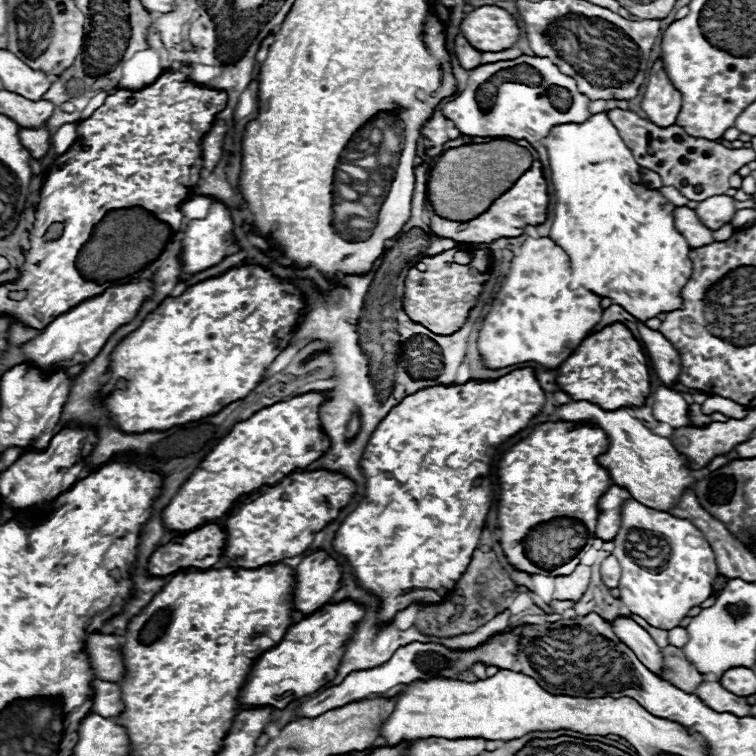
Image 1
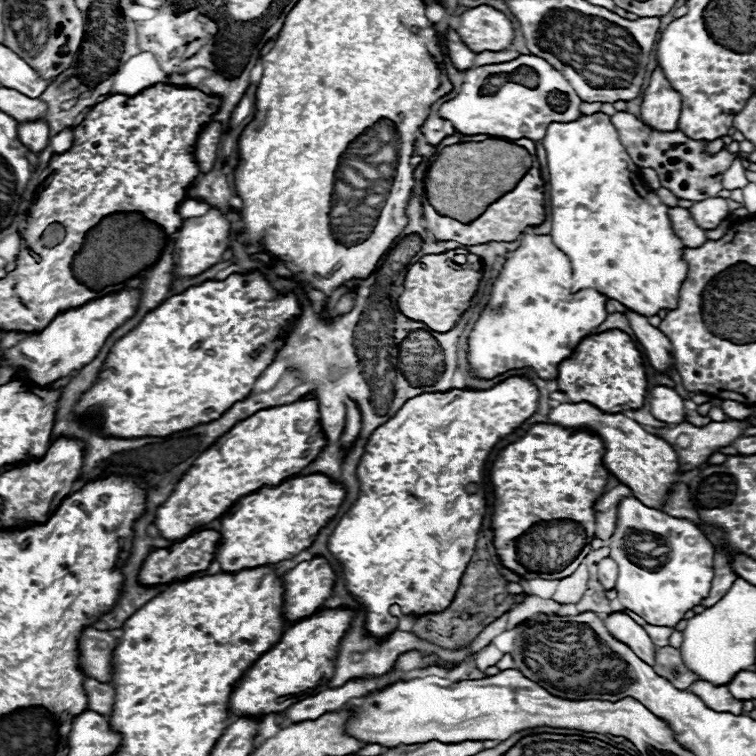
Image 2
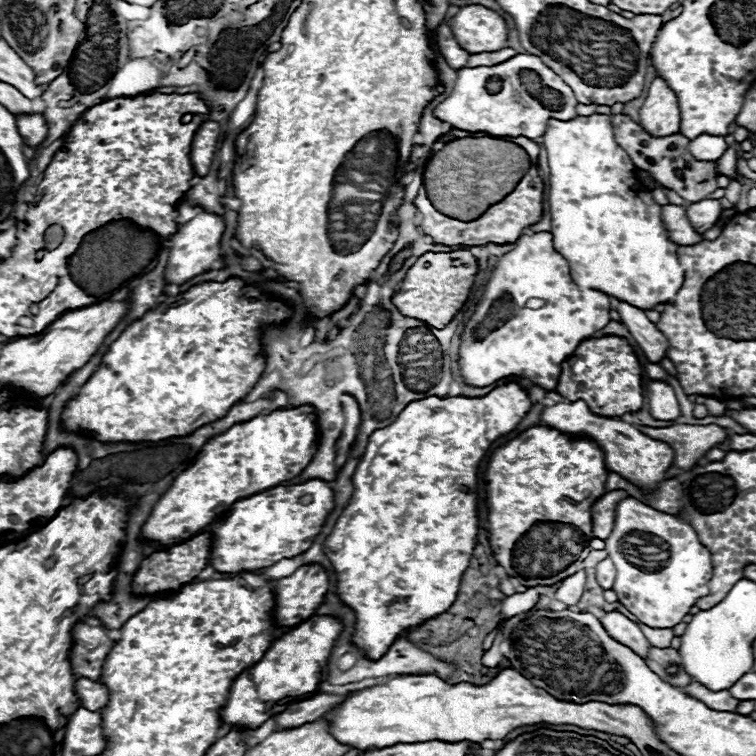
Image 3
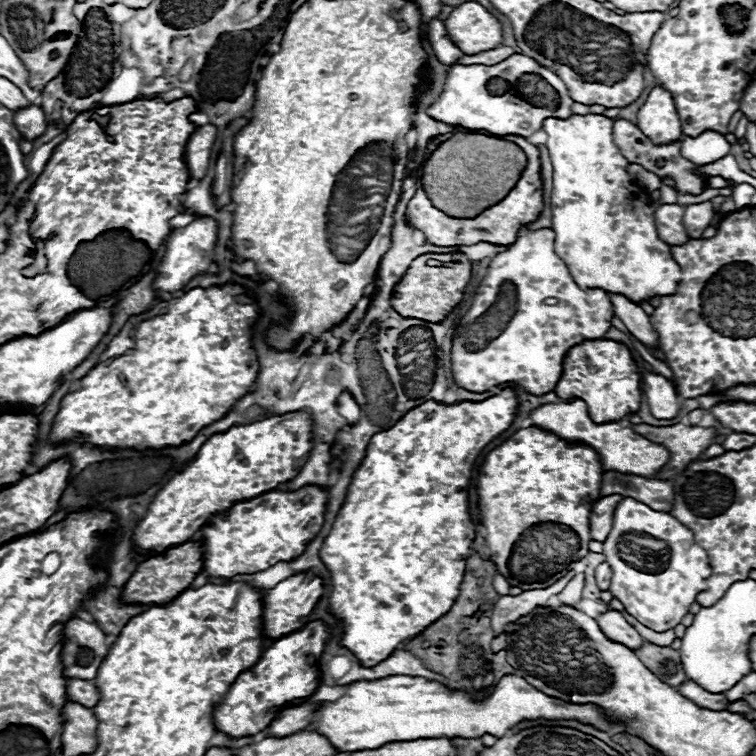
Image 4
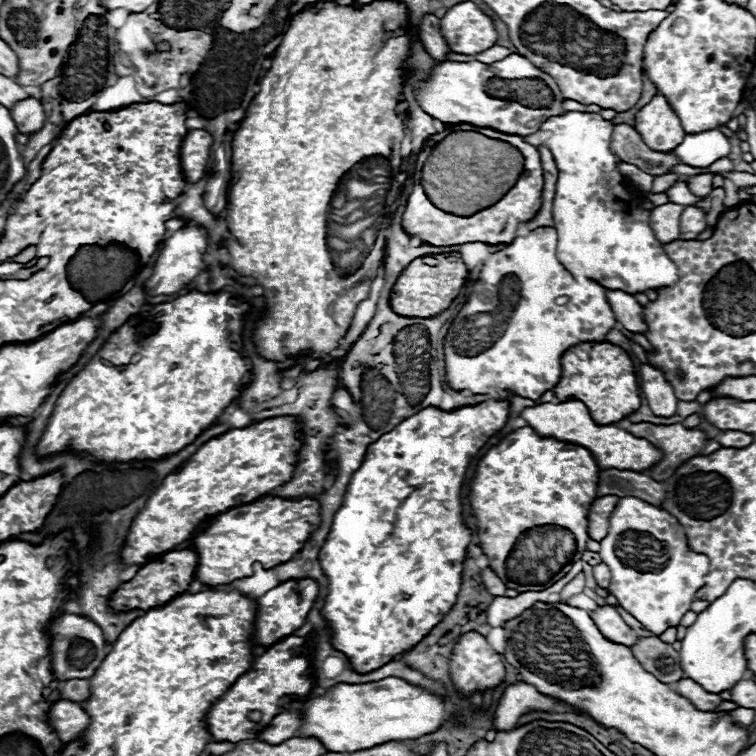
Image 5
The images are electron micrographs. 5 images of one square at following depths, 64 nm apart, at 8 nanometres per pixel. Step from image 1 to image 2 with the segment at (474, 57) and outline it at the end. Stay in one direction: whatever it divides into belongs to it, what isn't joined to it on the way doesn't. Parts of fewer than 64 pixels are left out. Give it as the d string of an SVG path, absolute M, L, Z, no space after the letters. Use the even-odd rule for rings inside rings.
M452 28L446 30L444 46L446 46L446 50L448 50L448 58L452 60L452 64L454 64L458 70L466 70L466 68L472 68L472 66L474 66L474 56L476 56L476 54L462 44L460 36L458 36Z

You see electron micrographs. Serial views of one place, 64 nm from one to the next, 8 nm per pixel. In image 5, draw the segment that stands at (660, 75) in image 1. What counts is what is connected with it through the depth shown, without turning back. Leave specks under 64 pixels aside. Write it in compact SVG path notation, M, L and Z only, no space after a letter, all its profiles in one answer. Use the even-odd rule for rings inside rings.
M660 94L654 96L652 102L648 102L644 108L640 108L634 128L644 138L648 148L656 152L672 152L686 136L676 112Z

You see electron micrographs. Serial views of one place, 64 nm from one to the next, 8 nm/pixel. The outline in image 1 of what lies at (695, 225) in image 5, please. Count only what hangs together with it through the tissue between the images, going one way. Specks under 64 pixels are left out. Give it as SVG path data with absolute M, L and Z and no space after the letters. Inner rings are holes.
M720 194L720 196L710 196L702 202L698 202L694 212L704 226L708 226L710 230L718 230L720 226L724 226L726 222L730 222L734 218L736 208L734 208L734 200L730 196Z

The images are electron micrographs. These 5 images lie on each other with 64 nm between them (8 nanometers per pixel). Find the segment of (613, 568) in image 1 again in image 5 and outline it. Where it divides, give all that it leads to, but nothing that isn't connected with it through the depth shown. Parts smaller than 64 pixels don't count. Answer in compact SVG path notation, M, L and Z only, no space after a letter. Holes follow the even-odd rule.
M600 562L600 564L594 566L594 578L596 578L598 586L608 588L608 584L610 584L610 570L608 570L608 566L604 562Z

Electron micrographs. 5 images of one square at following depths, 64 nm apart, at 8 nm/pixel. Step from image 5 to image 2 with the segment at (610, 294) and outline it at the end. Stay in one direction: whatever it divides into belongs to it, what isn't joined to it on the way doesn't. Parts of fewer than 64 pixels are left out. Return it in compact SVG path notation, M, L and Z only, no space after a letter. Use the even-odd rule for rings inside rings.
M624 308L622 312L626 314L626 318L634 330L636 340L644 348L648 362L660 372L666 372L670 366L674 366L670 340L658 328L654 328L646 316L642 316L630 308Z

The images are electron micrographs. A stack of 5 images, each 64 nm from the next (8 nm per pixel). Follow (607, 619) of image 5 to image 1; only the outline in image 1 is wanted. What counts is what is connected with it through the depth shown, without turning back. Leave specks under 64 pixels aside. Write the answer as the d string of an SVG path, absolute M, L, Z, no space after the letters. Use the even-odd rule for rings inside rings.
M618 616L610 624L612 624L614 634L638 656L638 660L642 660L642 664L646 664L650 672L660 674L662 654L656 642L650 638L650 634L642 626L638 626L632 618L626 618L626 616Z

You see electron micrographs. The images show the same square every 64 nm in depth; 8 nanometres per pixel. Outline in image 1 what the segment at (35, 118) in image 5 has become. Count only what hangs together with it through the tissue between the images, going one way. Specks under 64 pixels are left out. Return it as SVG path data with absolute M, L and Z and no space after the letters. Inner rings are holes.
M20 128L18 132L20 140L22 140L22 146L30 152L32 158L40 160L48 148L50 148L50 134L46 128Z

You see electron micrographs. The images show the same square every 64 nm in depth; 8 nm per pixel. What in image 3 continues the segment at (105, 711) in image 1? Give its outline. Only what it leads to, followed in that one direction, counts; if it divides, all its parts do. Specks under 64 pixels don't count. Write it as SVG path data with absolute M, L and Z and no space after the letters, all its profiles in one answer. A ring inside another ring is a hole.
M78 678L76 684L74 684L74 692L78 694L82 706L92 710L92 712L102 710L106 706L106 702L108 702L108 690L102 684L92 682L92 680Z

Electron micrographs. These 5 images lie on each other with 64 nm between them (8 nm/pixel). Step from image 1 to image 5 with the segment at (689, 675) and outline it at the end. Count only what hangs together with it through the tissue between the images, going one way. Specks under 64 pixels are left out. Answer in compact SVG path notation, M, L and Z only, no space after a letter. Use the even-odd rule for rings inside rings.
M658 636L638 638L636 644L630 646L630 650L634 658L642 664L642 668L658 676L658 680L662 680L664 684L678 682L684 676L678 664L678 652L670 644L662 642Z

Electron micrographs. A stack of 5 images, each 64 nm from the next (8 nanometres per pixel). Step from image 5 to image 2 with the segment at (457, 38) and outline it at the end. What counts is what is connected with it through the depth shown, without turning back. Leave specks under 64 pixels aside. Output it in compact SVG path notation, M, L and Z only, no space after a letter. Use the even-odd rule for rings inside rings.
M492 6L468 8L460 14L460 28L456 30L462 42L472 52L506 50L514 38L512 22Z

